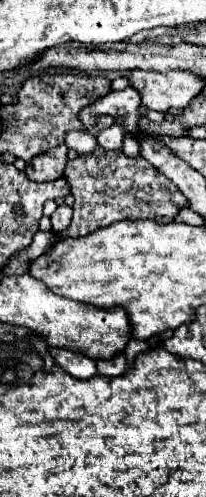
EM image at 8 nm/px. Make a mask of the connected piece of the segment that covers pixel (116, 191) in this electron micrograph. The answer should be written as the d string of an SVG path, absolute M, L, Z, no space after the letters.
M95 147L93 153L67 161L65 179L75 197L75 213L71 225L51 241L49 249L61 239L81 237L123 219L153 219L157 223L171 223L177 213L187 207L187 197L183 197L183 193L179 193L179 189L163 173L149 165L149 161L143 157L127 157L121 151Z

